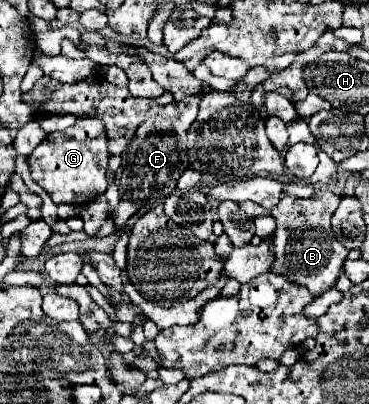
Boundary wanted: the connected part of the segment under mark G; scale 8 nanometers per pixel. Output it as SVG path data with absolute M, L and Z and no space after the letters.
M83 119L77 125L61 131L49 133L43 143L39 143L27 157L31 179L53 199L53 203L83 205L95 201L107 189L107 135L105 125L99 119Z

